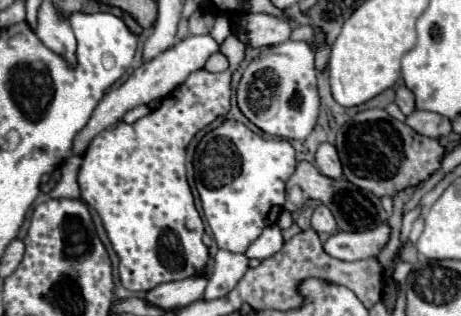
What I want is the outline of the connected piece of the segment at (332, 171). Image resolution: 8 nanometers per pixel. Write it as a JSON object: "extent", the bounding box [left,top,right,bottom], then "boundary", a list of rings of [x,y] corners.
{"extent":[315,144,341,180],"boundary":[[[321,144],[317,148],[315,166],[317,166],[317,170],[321,174],[325,174],[331,180],[339,180],[341,178],[341,162],[339,162],[335,146],[331,146],[331,144]]]}

